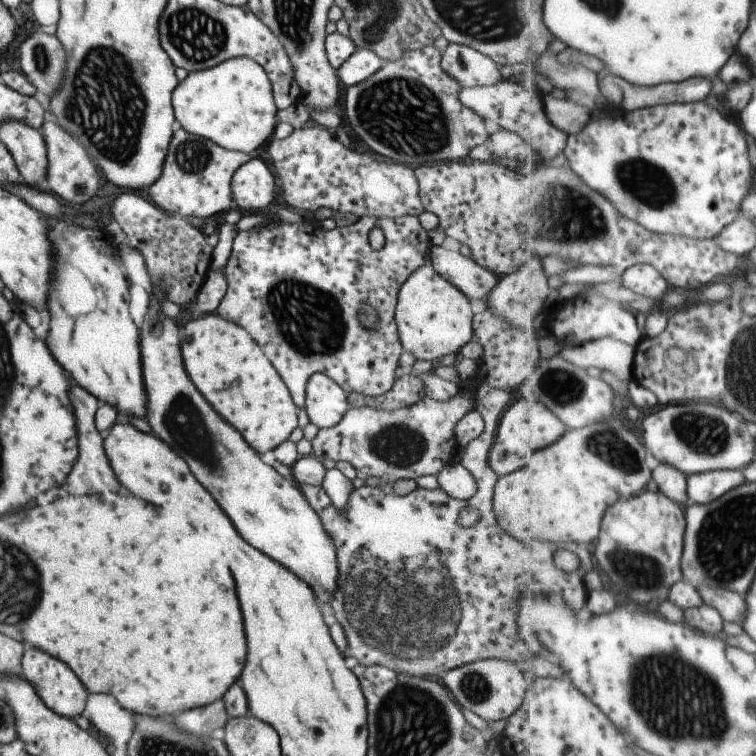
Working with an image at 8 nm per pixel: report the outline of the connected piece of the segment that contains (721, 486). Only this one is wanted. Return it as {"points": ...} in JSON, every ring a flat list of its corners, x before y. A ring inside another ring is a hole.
{"points":[[713,470,689,475,688,478,687,494,689,494,689,500,698,504,717,501,731,490,746,483,744,475,738,470]]}

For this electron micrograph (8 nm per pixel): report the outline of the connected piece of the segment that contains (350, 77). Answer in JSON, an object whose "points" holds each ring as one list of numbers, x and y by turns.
{"points":[[356,49,336,70,336,76,343,86,349,87,373,76,385,64,375,52]]}

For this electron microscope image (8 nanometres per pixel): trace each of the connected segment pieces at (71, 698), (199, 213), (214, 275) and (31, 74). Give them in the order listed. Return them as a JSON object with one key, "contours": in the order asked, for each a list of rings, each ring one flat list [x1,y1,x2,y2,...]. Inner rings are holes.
{"contours":[[[24,650,20,660,22,678,35,690,37,697,55,714,59,716,67,716,67,718,75,718,83,712,85,708,85,698,87,692,83,688,83,684,77,680,77,676,59,660,47,656,41,650]],[[177,128,169,142,159,178,142,194,165,213,187,220,193,217,204,220,219,212,227,213,235,208,229,188,233,172,249,160,250,157,243,152,223,150,205,138,197,138,183,128]],[[210,269,206,275,201,289,197,292,195,305,191,311,193,316,201,316,216,313,217,304,223,298,227,282,223,276,223,270]],[[31,26,29,35,17,49,17,58,21,73,33,84,42,99,53,96,59,90,65,72,65,56,54,35]]]}

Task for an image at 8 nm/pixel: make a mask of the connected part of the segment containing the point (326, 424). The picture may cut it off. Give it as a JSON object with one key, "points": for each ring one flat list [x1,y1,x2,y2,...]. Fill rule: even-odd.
{"points":[[320,373,309,376,304,387,304,398,303,409,309,422,318,430,335,426,350,407,343,390]]}

